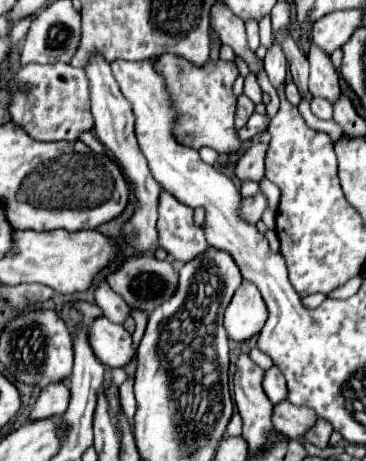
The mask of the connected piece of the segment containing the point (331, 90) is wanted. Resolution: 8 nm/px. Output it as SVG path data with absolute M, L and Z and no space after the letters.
M307 17L307 35L309 35L309 63L311 63L311 77L309 77L309 89L313 93L313 97L325 97L331 103L337 101L337 97L341 95L341 87L339 87L339 73L331 63L329 53L325 53L323 49L319 49L313 43L311 37L311 19Z

